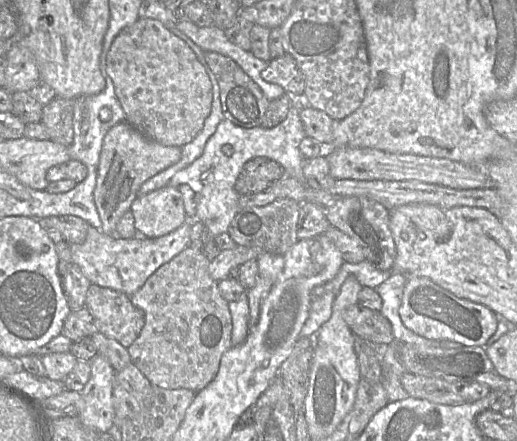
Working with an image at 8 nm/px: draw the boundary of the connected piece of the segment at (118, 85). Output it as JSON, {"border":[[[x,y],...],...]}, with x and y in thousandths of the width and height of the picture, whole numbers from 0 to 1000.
{"border":[[[269,39],[232,70],[207,120],[205,163],[219,184],[244,277],[308,327],[356,331],[381,308],[406,261],[412,202],[397,154],[373,113],[302,43]]]}

